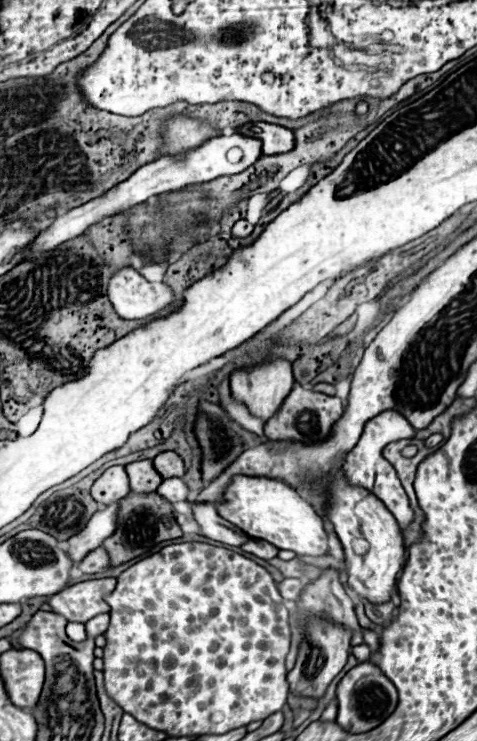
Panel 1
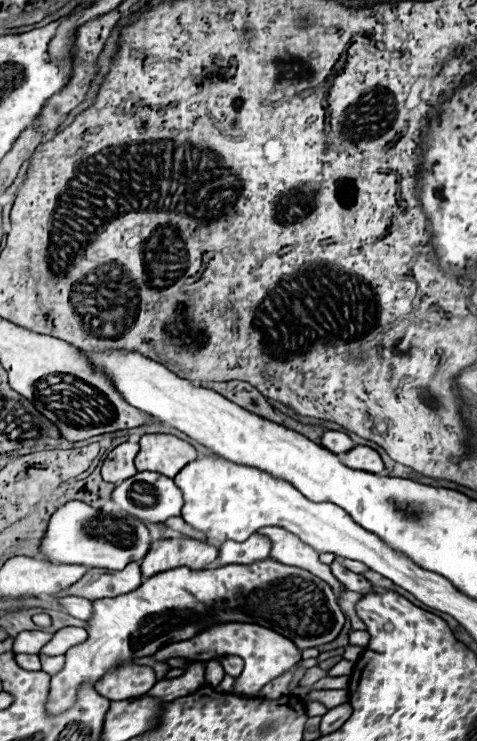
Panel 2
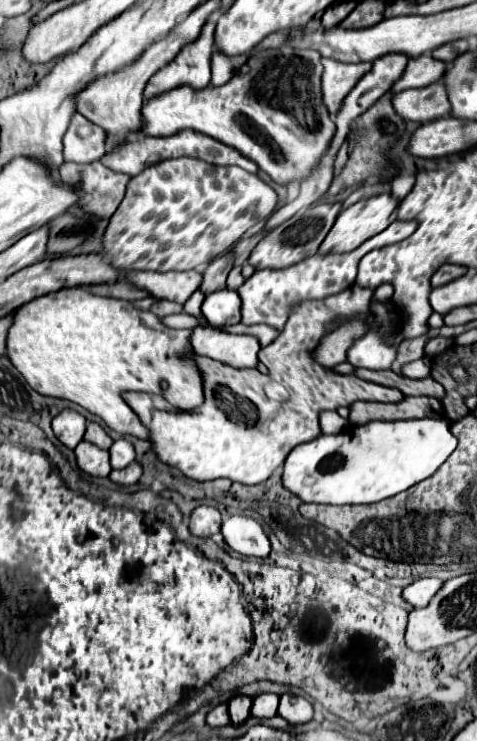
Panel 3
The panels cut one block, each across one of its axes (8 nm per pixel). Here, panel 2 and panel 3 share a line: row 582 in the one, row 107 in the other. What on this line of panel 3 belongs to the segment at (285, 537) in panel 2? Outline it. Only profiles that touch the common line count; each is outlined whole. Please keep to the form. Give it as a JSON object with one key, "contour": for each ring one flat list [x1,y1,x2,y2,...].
{"contour":[[334,58,322,60,324,64,324,76,322,76,322,94,324,104,328,106,330,114,338,114,340,104,344,96,350,94,352,84,356,84,370,68,370,62,358,62,358,64,344,64]]}

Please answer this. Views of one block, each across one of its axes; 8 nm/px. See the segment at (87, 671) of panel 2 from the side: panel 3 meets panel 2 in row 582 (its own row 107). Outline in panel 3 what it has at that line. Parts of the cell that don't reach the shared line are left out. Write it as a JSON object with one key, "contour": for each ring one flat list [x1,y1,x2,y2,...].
{"contour":[[280,46,276,50,260,50,248,58,248,62,228,80,228,84,194,90,190,86,178,86,168,92,146,100,142,106,142,128,140,134,146,136,172,136,182,128,192,128,196,132,208,134,254,160,260,170,264,170,276,184,292,184,308,178,328,152,330,142,336,132,336,124,330,120,328,108,322,102,322,56,318,50,306,48,296,50,290,46]]}

